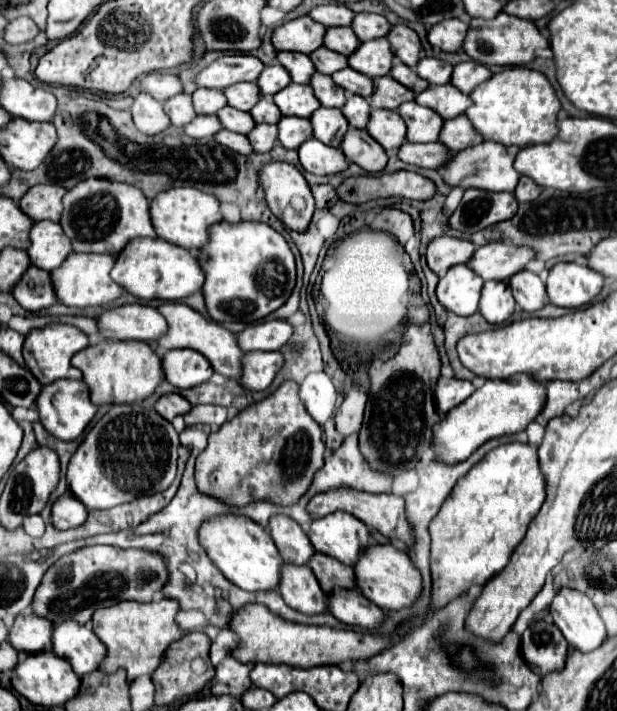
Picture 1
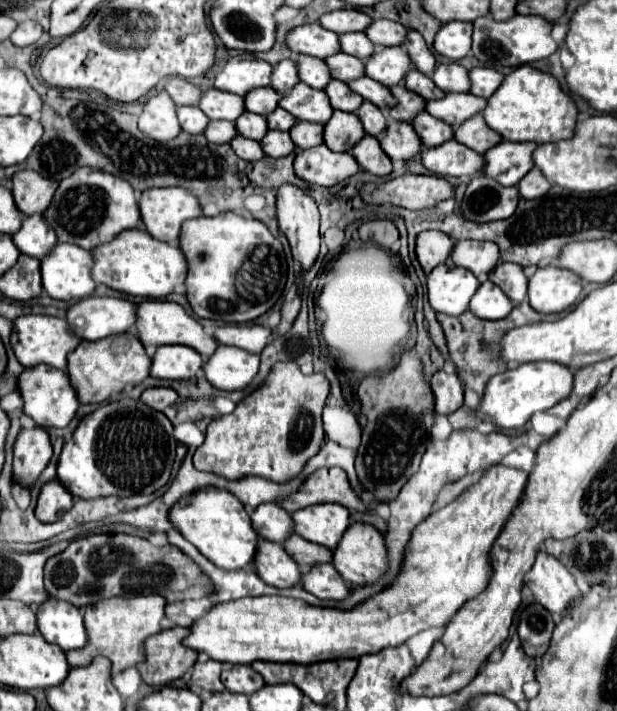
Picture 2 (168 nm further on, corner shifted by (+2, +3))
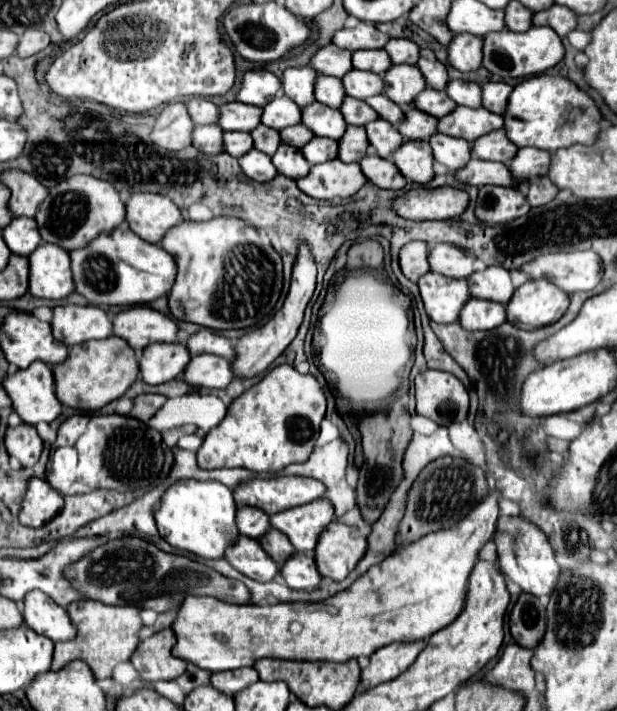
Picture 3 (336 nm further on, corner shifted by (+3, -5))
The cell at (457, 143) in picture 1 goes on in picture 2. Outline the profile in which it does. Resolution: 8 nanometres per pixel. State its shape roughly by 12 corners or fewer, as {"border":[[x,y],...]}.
{"border":[[481,115],[455,129],[455,141],[485,153],[501,141]]}

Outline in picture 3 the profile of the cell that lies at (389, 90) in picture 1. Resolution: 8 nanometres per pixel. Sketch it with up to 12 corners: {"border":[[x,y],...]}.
{"border":[[412,107],[398,131],[406,139],[436,133],[438,119]]}

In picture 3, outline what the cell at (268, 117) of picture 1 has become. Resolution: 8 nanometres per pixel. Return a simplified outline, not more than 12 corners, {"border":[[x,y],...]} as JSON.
{"border":[[302,123],[282,129],[282,143],[302,149],[314,133]]}

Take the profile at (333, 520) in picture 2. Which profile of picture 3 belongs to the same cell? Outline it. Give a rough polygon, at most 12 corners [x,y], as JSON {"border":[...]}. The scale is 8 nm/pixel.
{"border":[[328,499],[270,515],[296,551],[312,551],[334,519]]}

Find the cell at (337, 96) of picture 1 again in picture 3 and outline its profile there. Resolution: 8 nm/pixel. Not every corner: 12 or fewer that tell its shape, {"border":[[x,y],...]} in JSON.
{"border":[[346,97],[340,107],[348,125],[364,127],[378,119],[366,101]]}

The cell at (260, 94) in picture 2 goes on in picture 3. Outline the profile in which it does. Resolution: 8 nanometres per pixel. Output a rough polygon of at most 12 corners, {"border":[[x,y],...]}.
{"border":[[286,95],[274,97],[262,123],[280,131],[302,121],[302,109]]}

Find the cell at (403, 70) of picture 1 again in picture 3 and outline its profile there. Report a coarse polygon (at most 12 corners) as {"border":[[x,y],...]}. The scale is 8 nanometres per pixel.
{"border":[[426,87],[414,105],[428,115],[442,117],[456,103],[444,93]]}

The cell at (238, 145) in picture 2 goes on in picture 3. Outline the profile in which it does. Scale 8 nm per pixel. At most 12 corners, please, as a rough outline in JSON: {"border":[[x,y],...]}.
{"border":[[252,149],[240,157],[246,177],[266,183],[278,175],[272,159]]}

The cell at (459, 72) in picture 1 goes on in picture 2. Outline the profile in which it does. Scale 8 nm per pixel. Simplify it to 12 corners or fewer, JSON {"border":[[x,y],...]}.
{"border":[[469,69],[469,93],[491,97],[503,75],[495,69]]}

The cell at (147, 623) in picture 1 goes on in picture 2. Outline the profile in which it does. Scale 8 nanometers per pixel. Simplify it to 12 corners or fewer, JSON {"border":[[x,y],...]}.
{"border":[[161,595],[111,597],[85,609],[89,645],[113,675],[143,663],[145,639],[163,631]]}

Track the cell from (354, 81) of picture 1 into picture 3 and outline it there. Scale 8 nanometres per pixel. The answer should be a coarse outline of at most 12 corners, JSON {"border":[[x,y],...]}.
{"border":[[386,95],[370,97],[368,103],[382,119],[392,125],[404,119],[396,103]]}

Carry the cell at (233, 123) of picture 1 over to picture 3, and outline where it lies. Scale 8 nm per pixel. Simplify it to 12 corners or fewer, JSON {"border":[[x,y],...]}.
{"border":[[258,125],[252,133],[254,147],[274,155],[280,147],[278,131]]}

